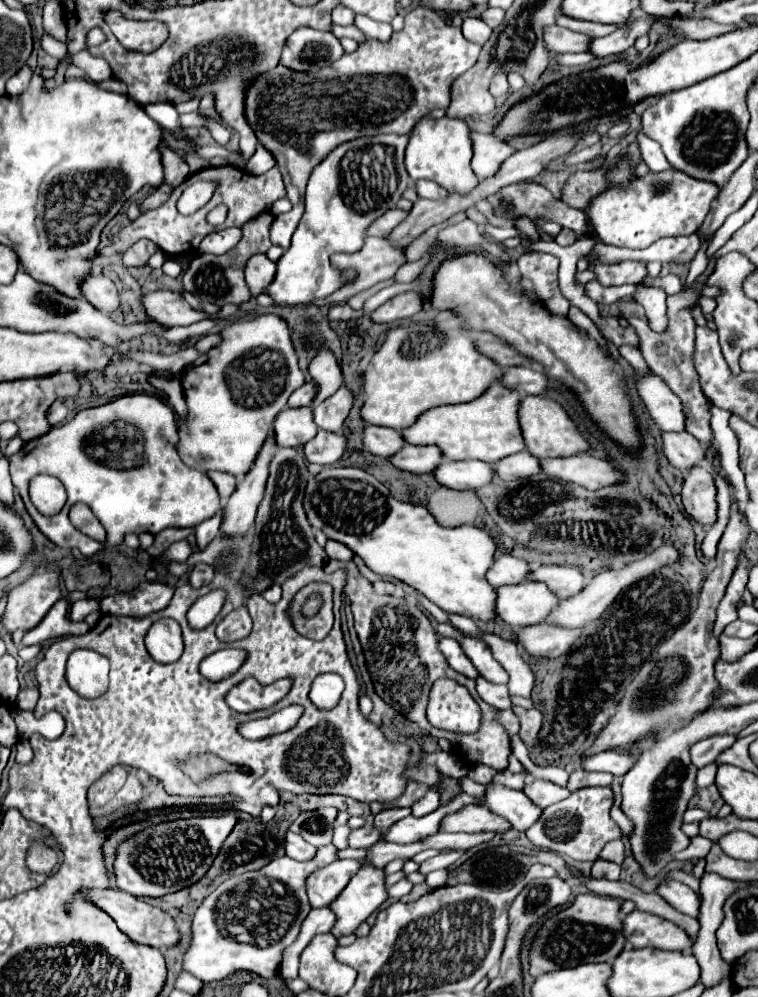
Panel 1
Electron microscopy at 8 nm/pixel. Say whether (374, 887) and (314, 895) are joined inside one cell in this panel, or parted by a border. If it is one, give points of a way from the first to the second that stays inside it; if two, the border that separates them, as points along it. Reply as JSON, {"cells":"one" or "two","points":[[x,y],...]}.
{"cells":"two","points":[[328,907],[361,868],[360,860],[337,859]]}

